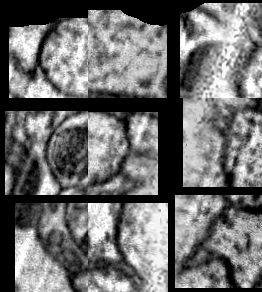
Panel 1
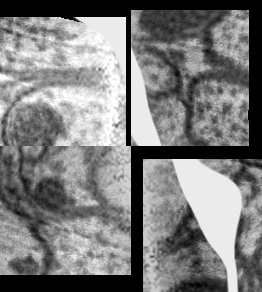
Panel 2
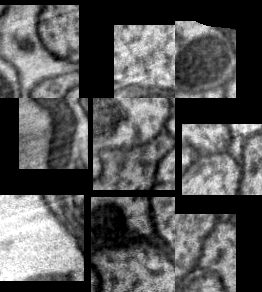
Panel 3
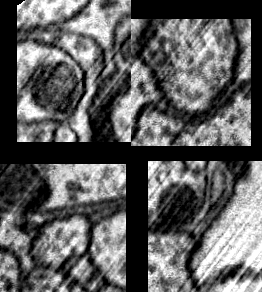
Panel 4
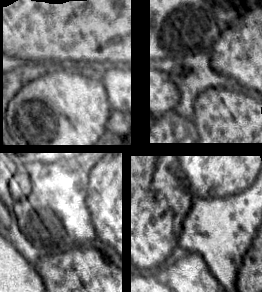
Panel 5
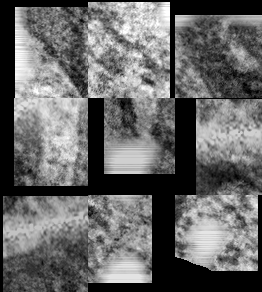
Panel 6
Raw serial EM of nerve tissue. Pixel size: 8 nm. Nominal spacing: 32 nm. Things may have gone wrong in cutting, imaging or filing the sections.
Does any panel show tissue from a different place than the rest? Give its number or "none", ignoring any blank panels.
6

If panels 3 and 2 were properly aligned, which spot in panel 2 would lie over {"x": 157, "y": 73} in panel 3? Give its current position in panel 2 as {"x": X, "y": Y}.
{"x": 73, "y": 57}

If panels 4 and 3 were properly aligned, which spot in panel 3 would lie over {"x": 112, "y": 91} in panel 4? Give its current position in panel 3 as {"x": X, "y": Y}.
{"x": 53, "y": 102}

